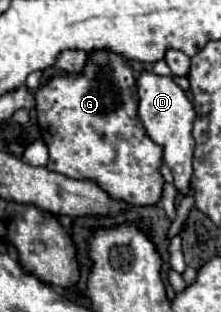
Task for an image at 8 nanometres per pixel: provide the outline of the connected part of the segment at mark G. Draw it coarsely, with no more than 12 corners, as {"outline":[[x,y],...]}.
{"outline":[[89,52],[35,92],[47,168],[163,196],[163,146],[127,60]]}

